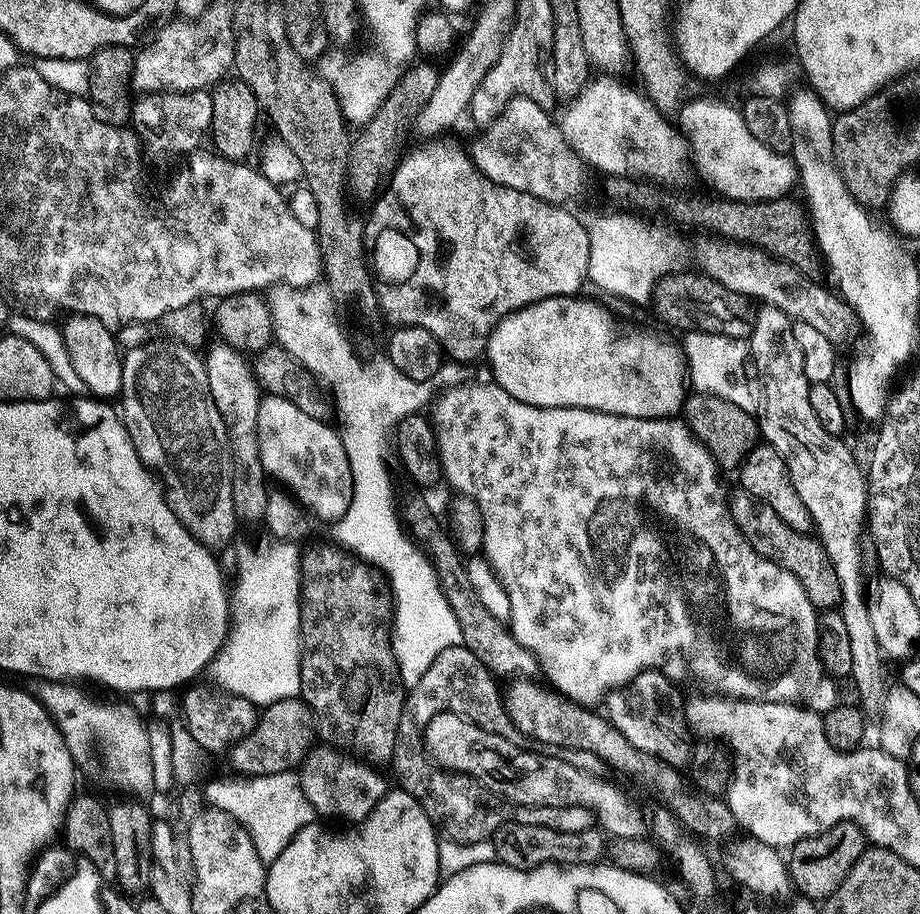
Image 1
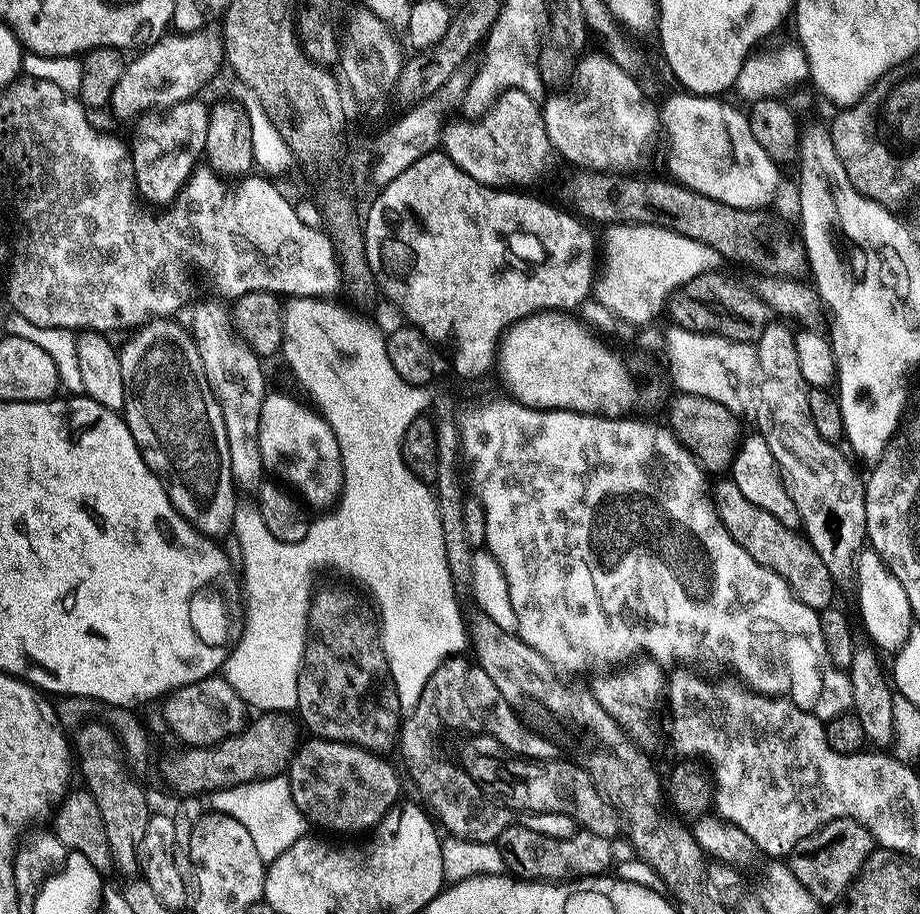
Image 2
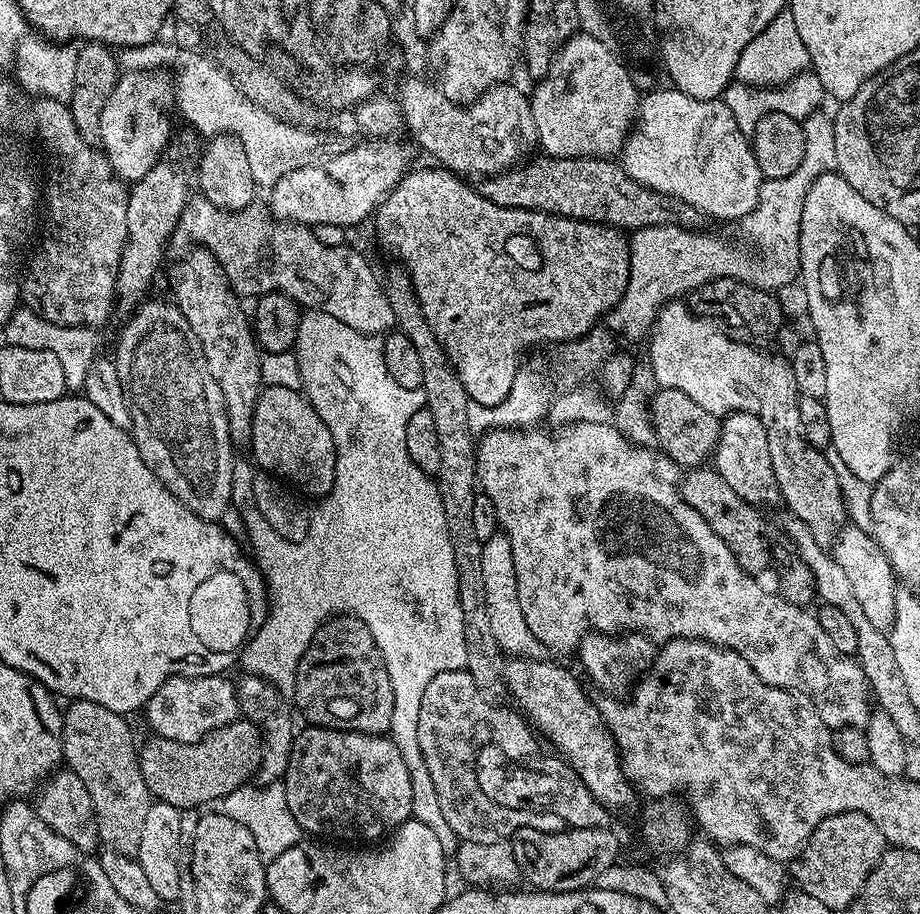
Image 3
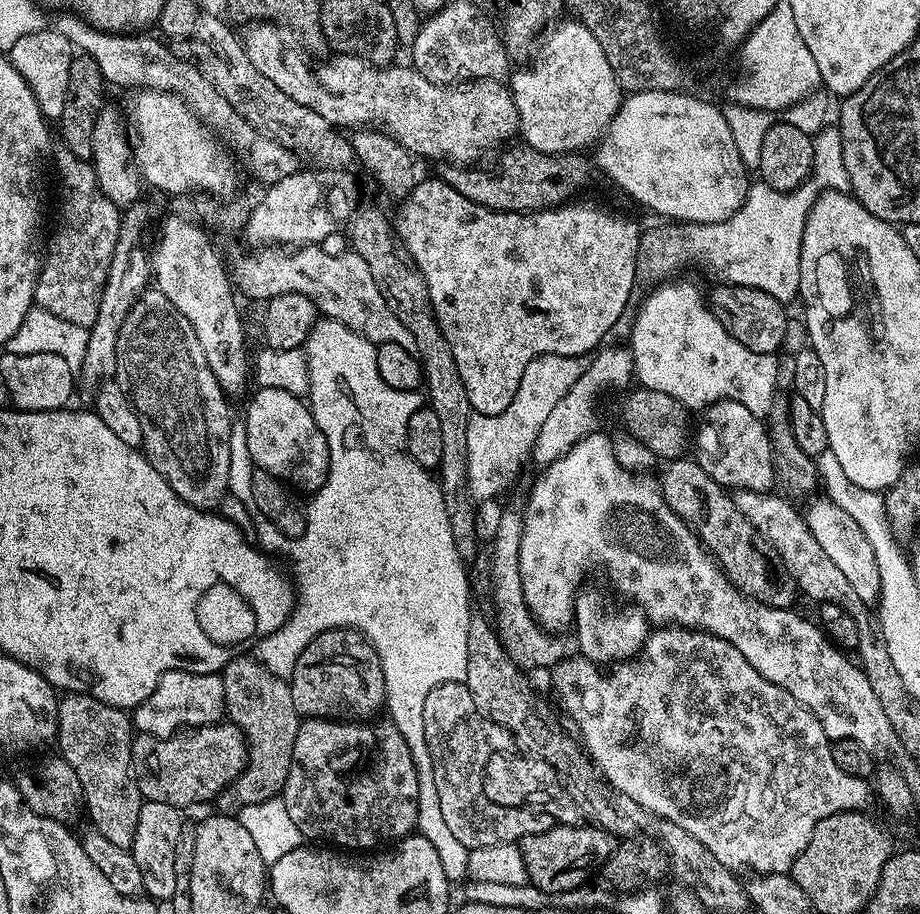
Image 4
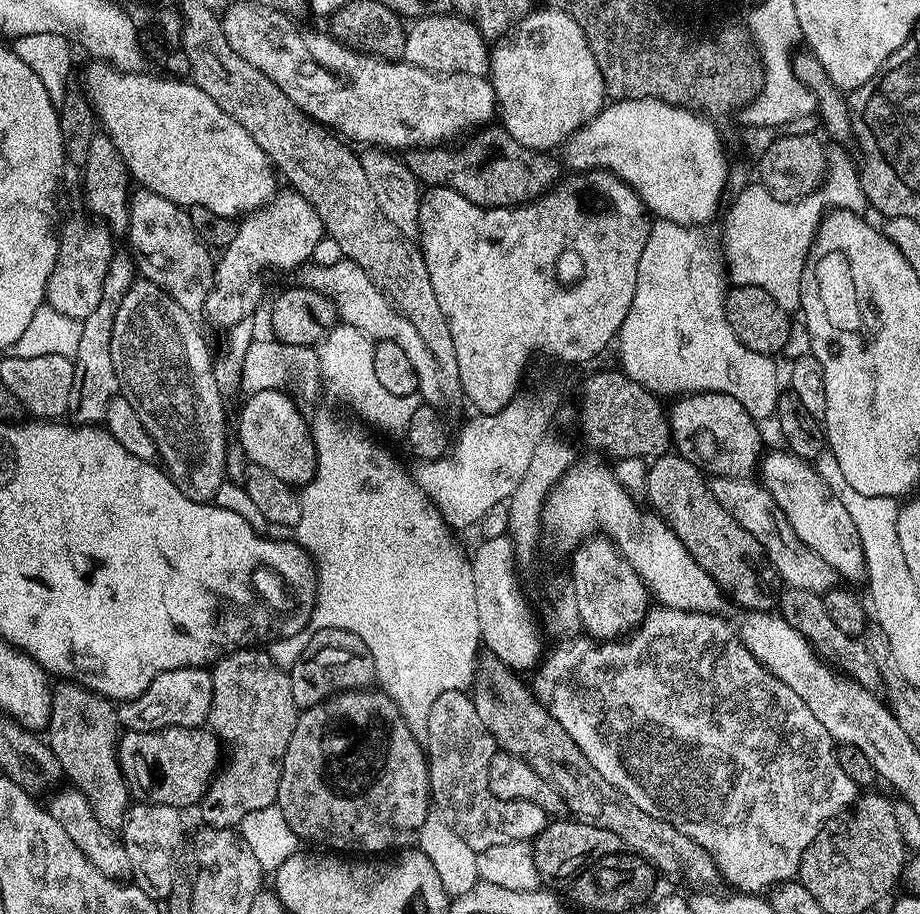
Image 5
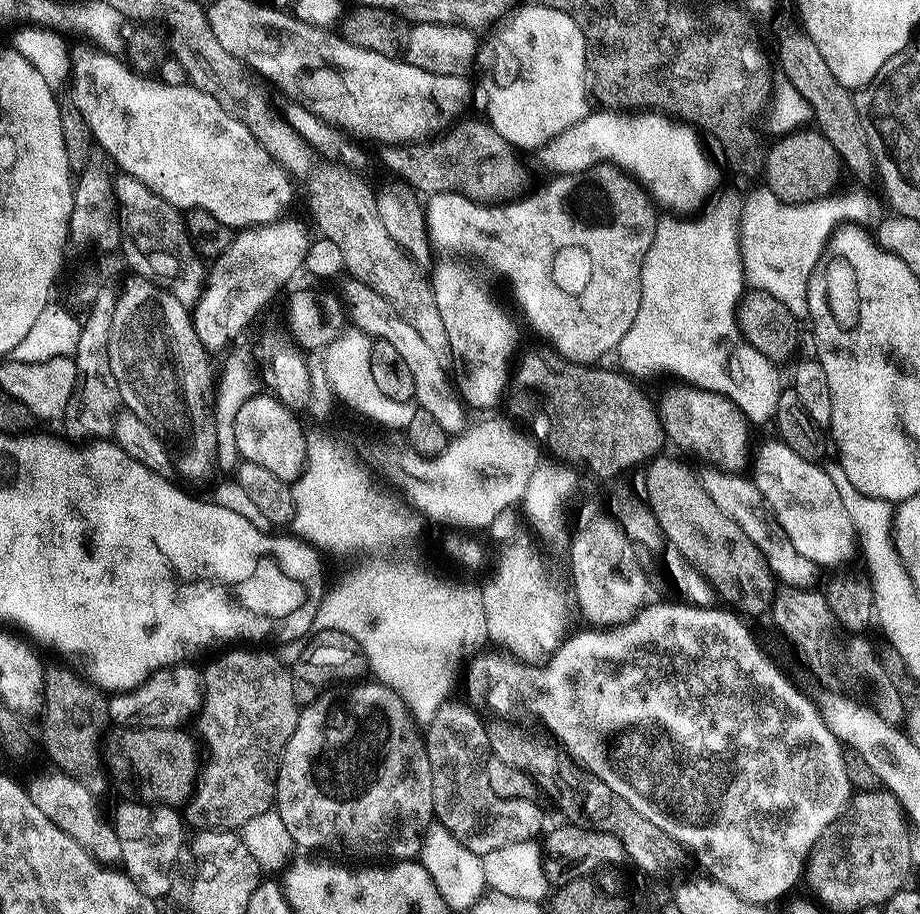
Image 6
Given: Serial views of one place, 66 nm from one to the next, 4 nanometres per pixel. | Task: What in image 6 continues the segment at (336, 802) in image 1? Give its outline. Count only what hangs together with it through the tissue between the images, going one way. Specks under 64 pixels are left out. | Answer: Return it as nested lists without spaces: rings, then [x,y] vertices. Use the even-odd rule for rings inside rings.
[[[352,682],[347,686],[336,686],[331,690],[325,690],[315,700],[305,703],[300,708],[300,717],[296,723],[294,734],[288,740],[284,748],[284,755],[280,762],[280,770],[276,778],[276,799],[274,810],[282,818],[283,825],[290,834],[293,845],[300,848],[321,848],[321,853],[345,852],[348,856],[389,856],[392,862],[410,860],[420,855],[420,845],[424,842],[424,832],[428,825],[433,823],[432,811],[431,772],[430,762],[427,761],[424,736],[418,727],[404,699],[392,689],[379,682],[372,684],[360,684],[364,682]]]

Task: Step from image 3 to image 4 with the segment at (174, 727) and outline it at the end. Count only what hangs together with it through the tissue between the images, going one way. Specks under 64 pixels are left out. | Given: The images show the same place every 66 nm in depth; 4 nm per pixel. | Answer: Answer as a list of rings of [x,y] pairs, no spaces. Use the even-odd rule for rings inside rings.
[[[182,670],[162,674],[156,689],[130,712],[132,727],[142,736],[175,736],[177,732],[195,730],[206,724],[219,724],[225,719],[225,716],[223,679],[216,674],[194,674]]]

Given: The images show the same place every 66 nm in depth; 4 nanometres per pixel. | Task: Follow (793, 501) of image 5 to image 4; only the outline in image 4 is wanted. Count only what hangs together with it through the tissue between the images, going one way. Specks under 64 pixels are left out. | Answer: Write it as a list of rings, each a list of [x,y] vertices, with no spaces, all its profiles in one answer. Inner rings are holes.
[[[820,494],[812,499],[816,498],[817,500],[809,502],[808,512],[806,510],[803,513],[810,534],[814,534],[818,546],[826,550],[826,555],[833,560],[834,566],[838,566],[838,570],[842,570],[842,575],[850,581],[850,586],[854,586],[854,594],[858,594],[864,604],[875,605],[879,598],[878,565],[866,534],[862,534],[857,522],[854,522],[841,506],[836,506],[828,496]]]

